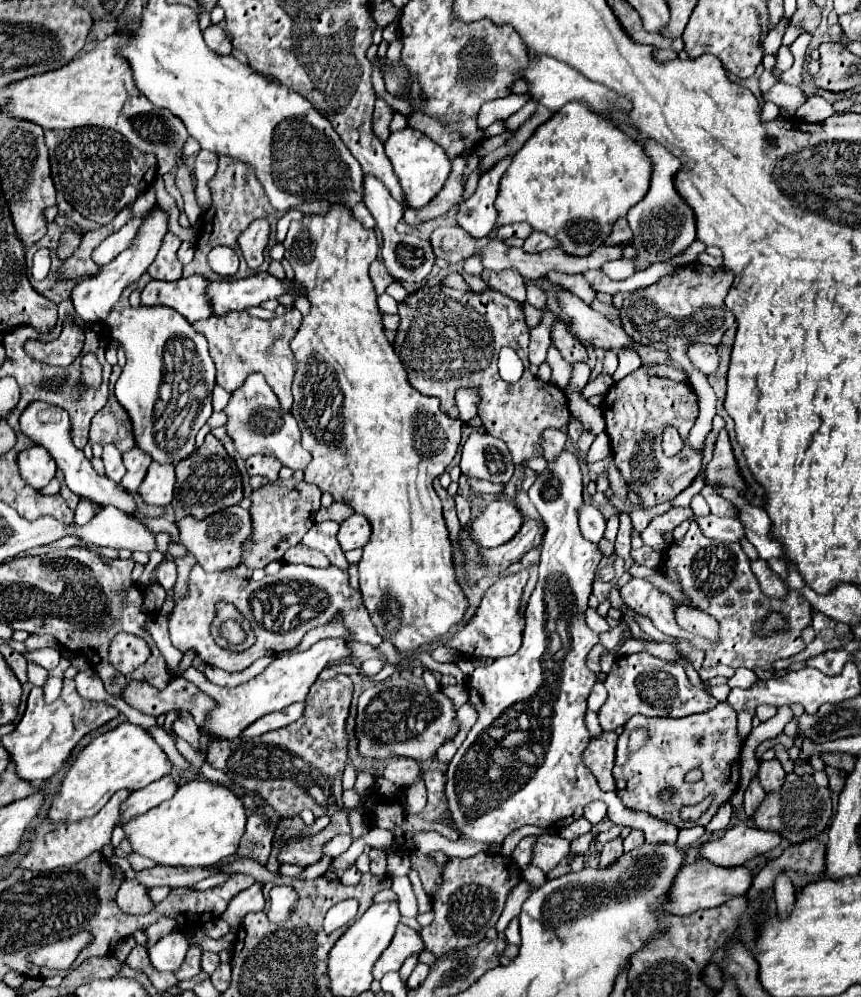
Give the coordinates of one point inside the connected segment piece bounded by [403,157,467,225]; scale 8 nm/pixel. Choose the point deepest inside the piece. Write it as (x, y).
(450, 195)

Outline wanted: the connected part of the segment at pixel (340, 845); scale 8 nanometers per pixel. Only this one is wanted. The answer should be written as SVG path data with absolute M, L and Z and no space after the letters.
M340 834L331 839L324 847L324 854L330 857L338 857L350 847L352 843L351 834Z

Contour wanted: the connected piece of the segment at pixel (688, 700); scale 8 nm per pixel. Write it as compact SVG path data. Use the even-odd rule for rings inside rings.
M649 653L619 657L603 683L609 695L603 707L599 709L599 723L605 731L615 731L617 727L625 725L627 719L635 713L647 717L687 717L693 713L709 711L717 705L715 697L703 695L701 689L689 683L685 669L679 663L671 663Z

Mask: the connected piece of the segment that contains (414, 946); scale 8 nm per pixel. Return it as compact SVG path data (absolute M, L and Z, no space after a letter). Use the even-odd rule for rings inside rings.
M399 925L391 945L387 947L387 953L383 953L379 957L379 961L375 963L373 977L381 979L389 971L399 971L403 961L409 955L419 955L423 949L425 949L425 945L423 945L419 933L407 925Z

